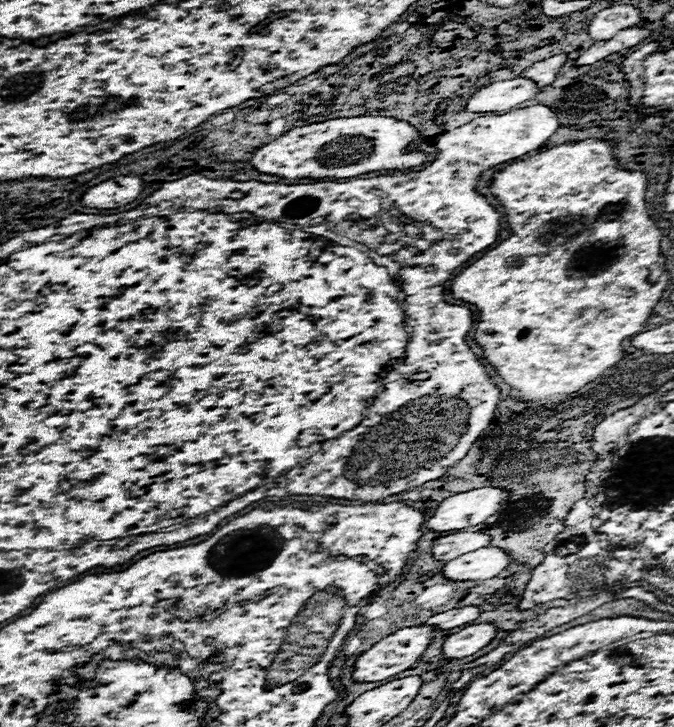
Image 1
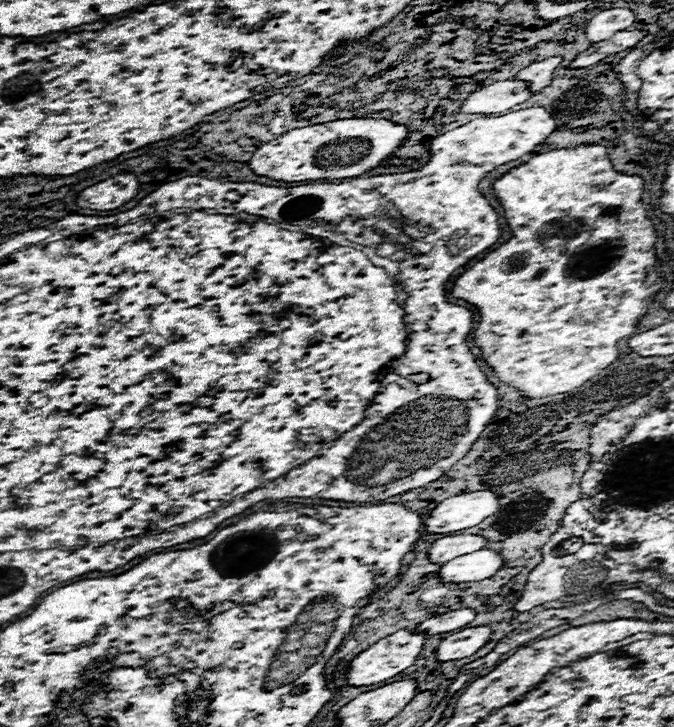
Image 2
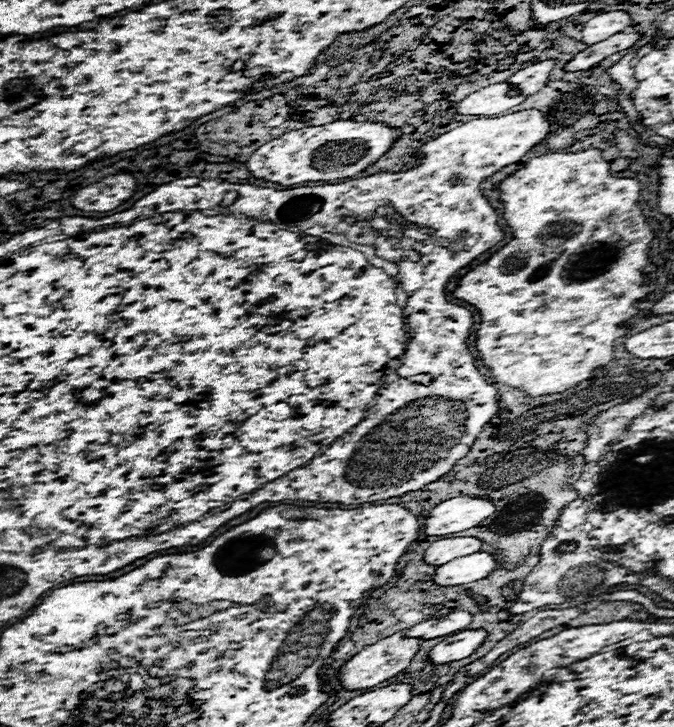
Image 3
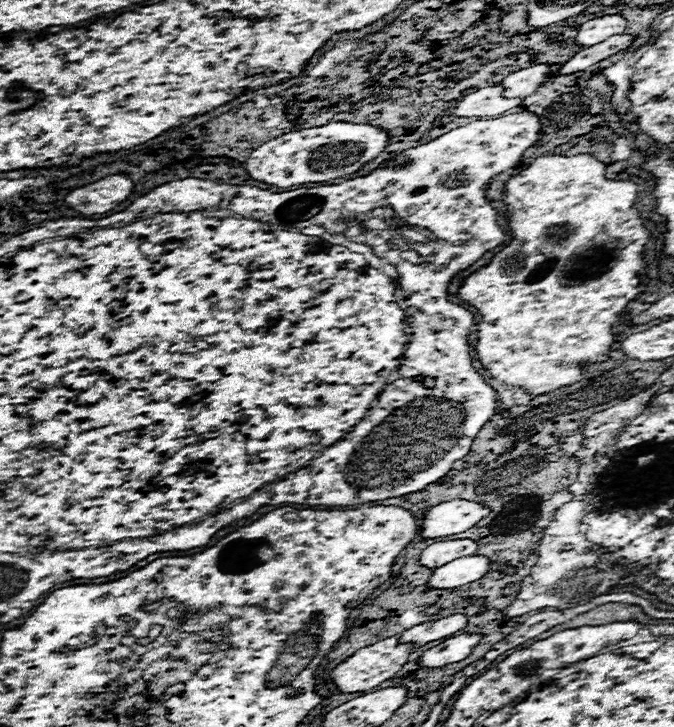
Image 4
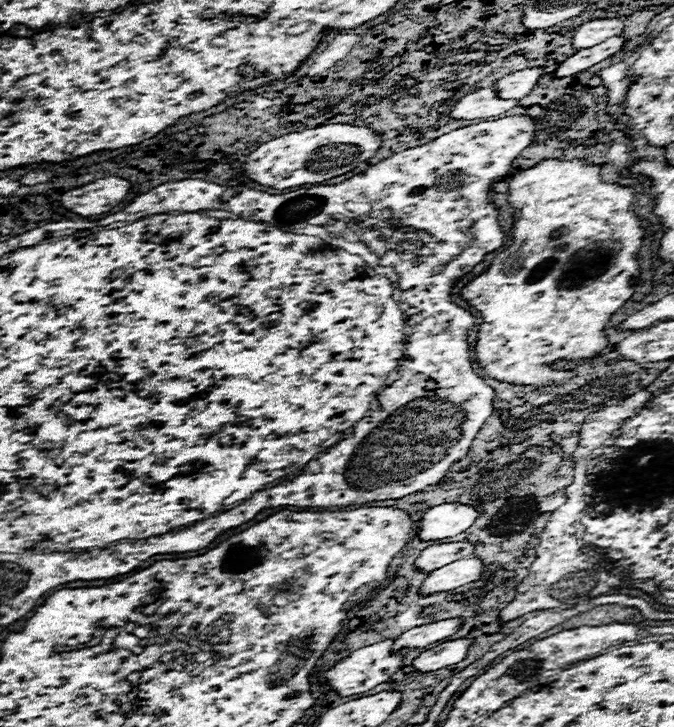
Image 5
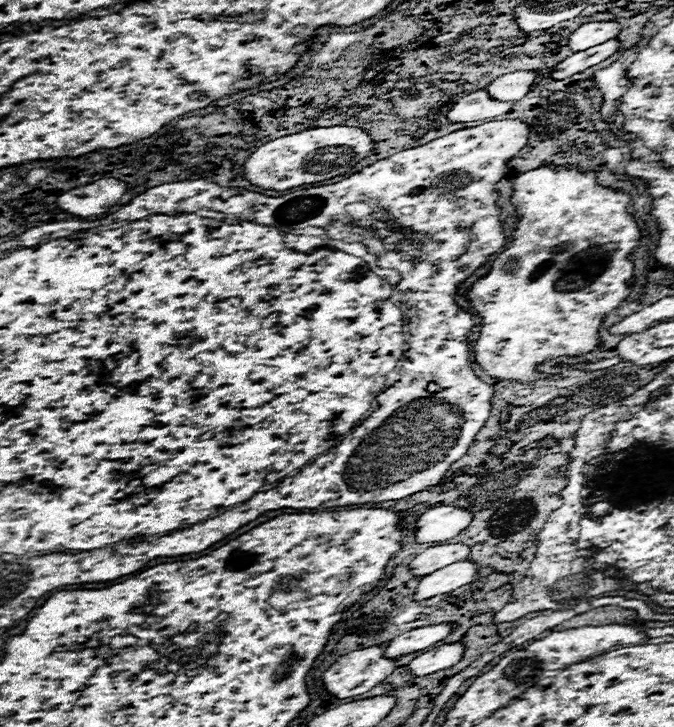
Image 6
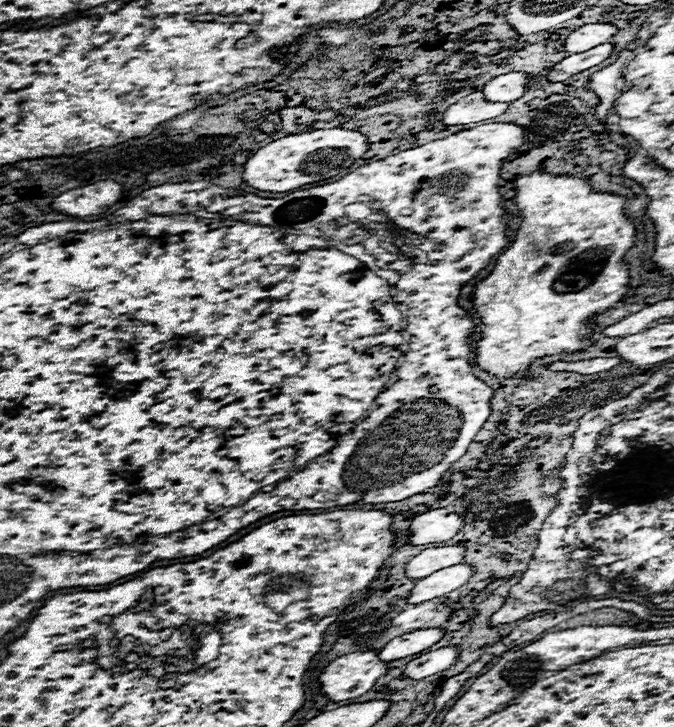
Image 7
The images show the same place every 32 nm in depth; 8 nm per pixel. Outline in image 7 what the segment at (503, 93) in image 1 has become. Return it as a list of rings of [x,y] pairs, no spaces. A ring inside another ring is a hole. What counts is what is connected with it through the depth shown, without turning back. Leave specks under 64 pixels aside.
[[[480,90],[472,92],[470,96],[458,100],[456,104],[452,104],[444,114],[442,114],[442,122],[446,126],[456,126],[456,124],[478,124],[478,122],[486,122],[490,118],[500,116],[502,112],[506,112],[508,104],[500,104],[500,102],[486,102],[484,94]]]

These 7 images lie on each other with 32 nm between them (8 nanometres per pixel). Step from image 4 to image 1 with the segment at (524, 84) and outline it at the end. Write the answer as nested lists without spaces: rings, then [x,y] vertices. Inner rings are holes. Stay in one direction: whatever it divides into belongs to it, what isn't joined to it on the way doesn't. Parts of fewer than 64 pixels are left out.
[[[558,54],[558,56],[552,56],[552,58],[546,58],[546,60],[540,60],[536,64],[532,64],[530,68],[526,68],[520,76],[528,76],[528,80],[536,82],[540,88],[544,86],[550,86],[556,78],[556,72],[558,68],[566,62],[566,56],[564,54]]]

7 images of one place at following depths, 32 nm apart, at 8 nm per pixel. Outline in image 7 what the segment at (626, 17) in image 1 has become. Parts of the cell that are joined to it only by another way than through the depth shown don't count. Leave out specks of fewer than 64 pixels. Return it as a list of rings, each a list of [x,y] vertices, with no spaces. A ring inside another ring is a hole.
[[[584,24],[568,34],[568,38],[564,42],[564,50],[568,54],[586,52],[594,46],[608,42],[614,34],[616,34],[616,28],[612,24]]]

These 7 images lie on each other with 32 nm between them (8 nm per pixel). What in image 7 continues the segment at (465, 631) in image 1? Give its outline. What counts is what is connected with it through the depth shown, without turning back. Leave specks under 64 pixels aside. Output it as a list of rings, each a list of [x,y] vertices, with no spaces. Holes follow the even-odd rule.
[[[440,648],[434,652],[420,654],[418,658],[414,658],[404,666],[402,676],[410,680],[422,680],[422,678],[434,676],[438,672],[448,670],[456,662],[456,658],[458,658],[458,652],[454,648]]]

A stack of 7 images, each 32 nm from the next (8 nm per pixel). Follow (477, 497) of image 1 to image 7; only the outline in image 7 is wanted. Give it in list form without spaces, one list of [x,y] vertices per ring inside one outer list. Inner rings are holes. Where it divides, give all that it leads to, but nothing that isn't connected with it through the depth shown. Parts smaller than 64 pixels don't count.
[[[428,510],[412,518],[408,528],[408,542],[414,546],[446,542],[456,536],[462,526],[464,520],[458,514],[450,514],[448,510]]]

